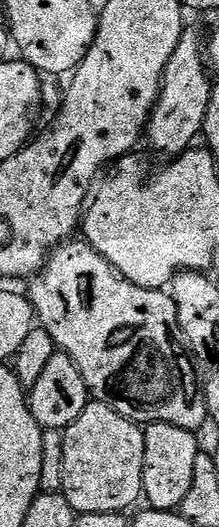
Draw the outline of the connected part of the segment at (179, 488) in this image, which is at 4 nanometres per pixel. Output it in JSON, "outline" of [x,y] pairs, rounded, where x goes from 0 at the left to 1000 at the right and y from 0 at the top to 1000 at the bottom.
{"outline":[[[680,803],[653,812],[658,880],[648,882],[653,945],[676,947],[671,960],[703,970],[804,970],[868,920],[886,913],[886,875],[922,861],[922,848],[895,831],[900,820],[813,814],[813,806]]]}

